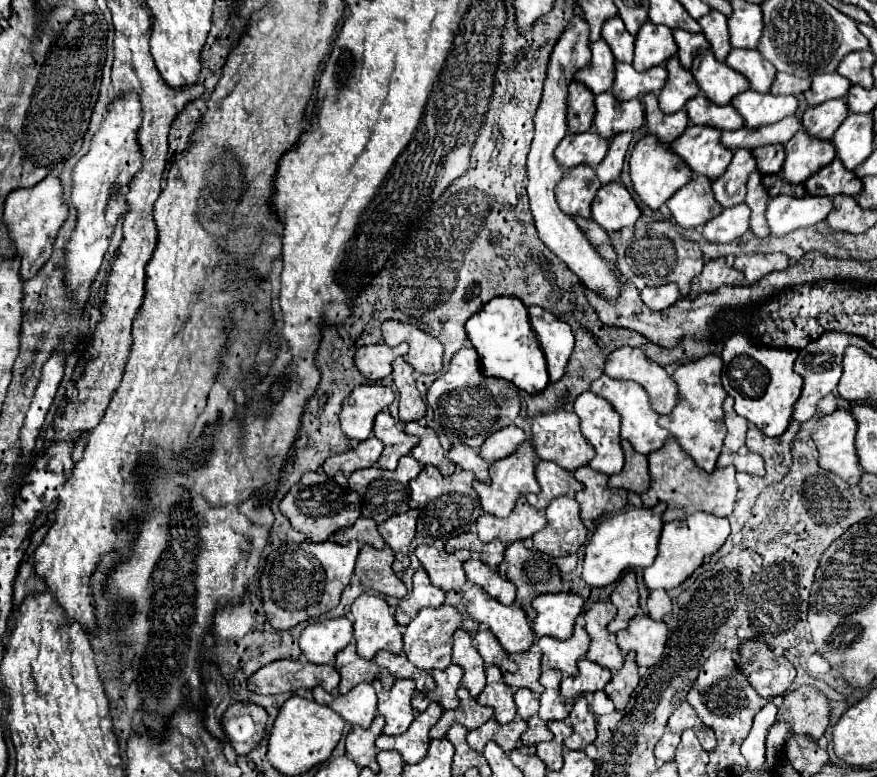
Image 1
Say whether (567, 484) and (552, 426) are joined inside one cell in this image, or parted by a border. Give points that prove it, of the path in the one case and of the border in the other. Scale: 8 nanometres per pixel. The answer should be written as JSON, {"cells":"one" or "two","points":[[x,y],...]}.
{"cells":"two","points":[[540,459],[555,462],[556,464],[562,466],[563,469],[570,470],[570,472],[574,473]]}

